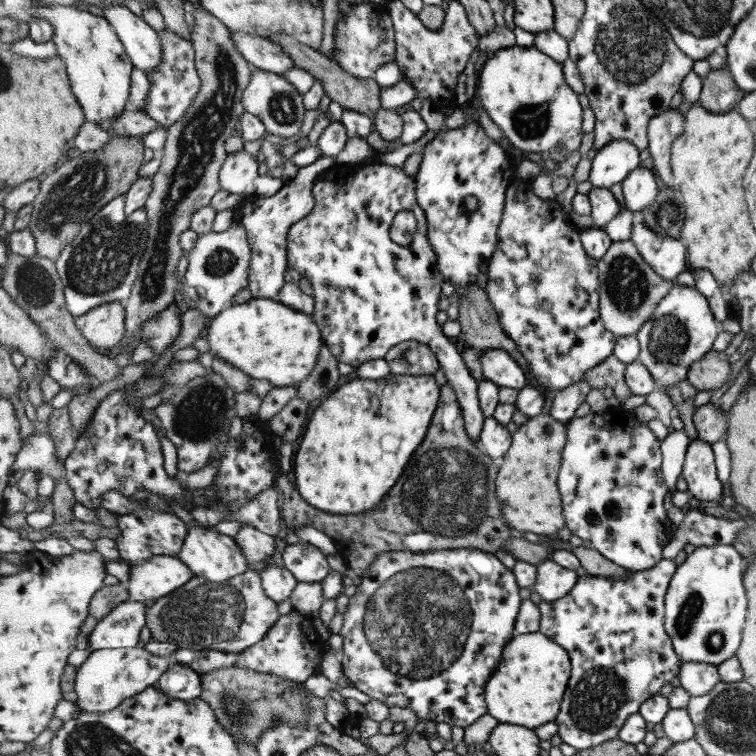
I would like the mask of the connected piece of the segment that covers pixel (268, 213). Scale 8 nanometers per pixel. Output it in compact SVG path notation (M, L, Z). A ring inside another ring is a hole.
M321 155L311 166L295 168L295 174L284 181L281 190L273 196L254 195L239 206L242 213L241 223L254 251L251 257L250 286L253 297L276 298L287 284L285 272L290 265L290 231L315 209L314 184L324 167L337 162L333 156Z

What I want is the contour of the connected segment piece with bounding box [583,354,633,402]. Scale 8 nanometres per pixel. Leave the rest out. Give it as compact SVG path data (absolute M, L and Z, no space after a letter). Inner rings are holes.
M614 354L609 356L605 362L601 362L599 366L591 368L589 372L585 372L583 379L591 383L591 387L603 390L605 386L611 386L614 395L624 402L624 400L633 394L631 388L626 381L626 370L628 364L621 362Z

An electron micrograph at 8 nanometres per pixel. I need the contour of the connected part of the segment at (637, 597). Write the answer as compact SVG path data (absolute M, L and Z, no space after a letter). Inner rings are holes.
M667 559L649 570L629 571L625 577L580 577L567 596L547 602L541 600L540 631L570 651L572 676L564 697L561 714L555 720L563 742L578 751L602 745L617 739L626 720L642 709L642 705L661 692L665 684L679 676L683 661L674 649L674 640L666 629L666 594L678 567Z

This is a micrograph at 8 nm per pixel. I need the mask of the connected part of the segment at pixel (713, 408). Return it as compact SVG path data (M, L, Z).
M703 404L693 411L692 424L696 438L711 444L724 441L726 436L727 413L719 410L716 405Z

